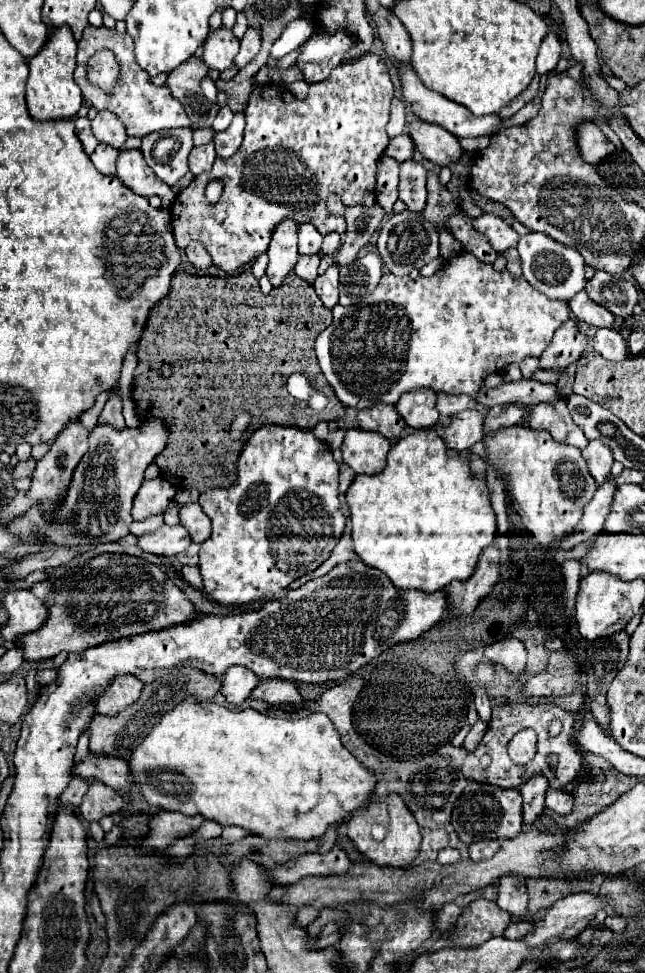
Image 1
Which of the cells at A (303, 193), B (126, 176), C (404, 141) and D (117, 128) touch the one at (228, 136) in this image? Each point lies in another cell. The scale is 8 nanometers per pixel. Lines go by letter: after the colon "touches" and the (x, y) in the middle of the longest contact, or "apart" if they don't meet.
A: touches (242, 141)
B: apart
C: apart
D: apart

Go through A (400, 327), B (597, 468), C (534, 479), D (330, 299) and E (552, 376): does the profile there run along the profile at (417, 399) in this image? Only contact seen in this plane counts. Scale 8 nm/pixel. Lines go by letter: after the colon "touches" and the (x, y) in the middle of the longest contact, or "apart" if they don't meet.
A: touches (416, 389)
B: apart
C: apart
D: apart
E: apart

